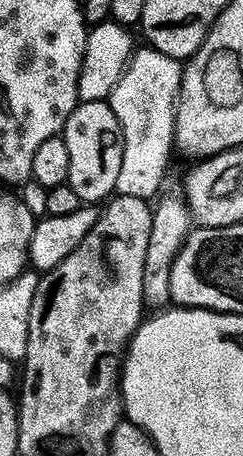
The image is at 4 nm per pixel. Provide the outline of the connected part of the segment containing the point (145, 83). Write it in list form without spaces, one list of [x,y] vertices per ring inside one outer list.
[[[143,47],[133,51],[122,78],[118,78],[118,86],[114,86],[107,102],[114,110],[114,118],[118,118],[124,139],[122,170],[118,174],[116,192],[121,196],[151,201],[161,191],[159,188],[164,184],[168,155],[174,152],[176,97],[180,94],[182,64],[157,48]]]

